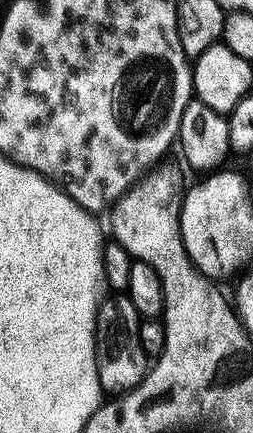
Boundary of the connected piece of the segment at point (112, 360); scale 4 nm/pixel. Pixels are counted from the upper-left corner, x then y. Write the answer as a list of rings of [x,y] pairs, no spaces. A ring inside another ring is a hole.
[[[113,294],[110,297],[110,300],[109,297],[102,299],[101,307],[97,309],[97,373],[102,393],[124,394],[130,392],[136,384],[140,384],[145,379],[147,357],[139,342],[139,326],[143,318],[135,310],[128,294]]]

